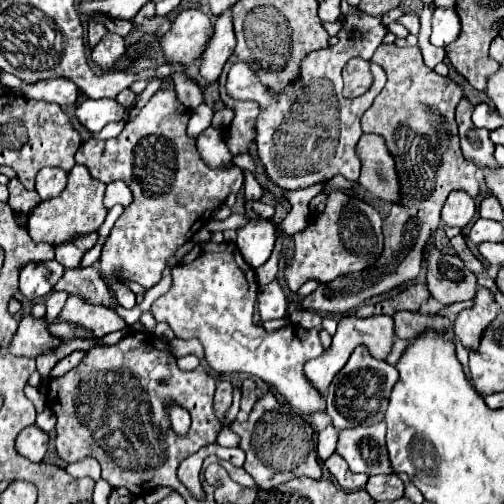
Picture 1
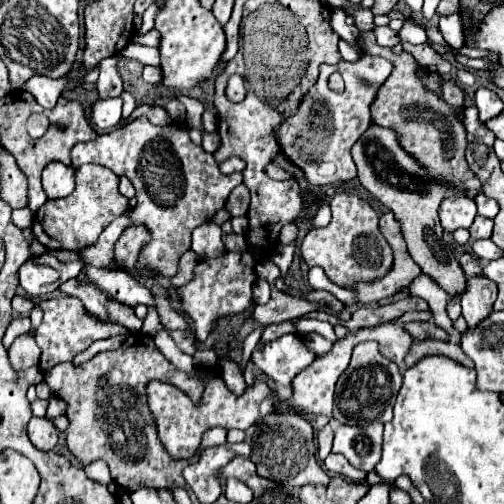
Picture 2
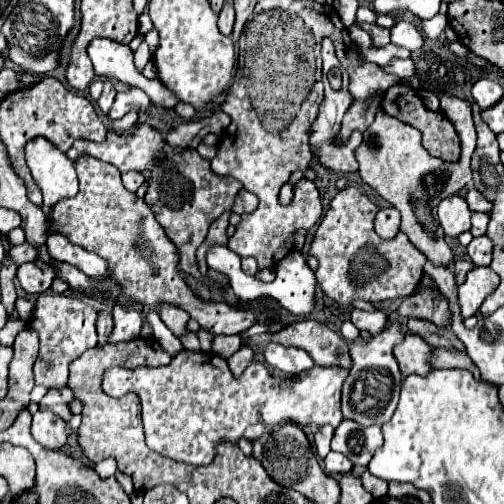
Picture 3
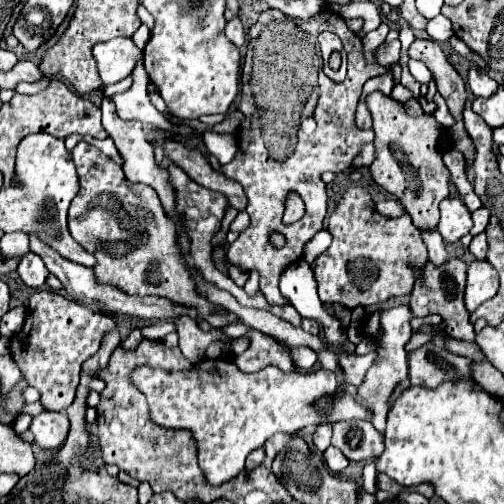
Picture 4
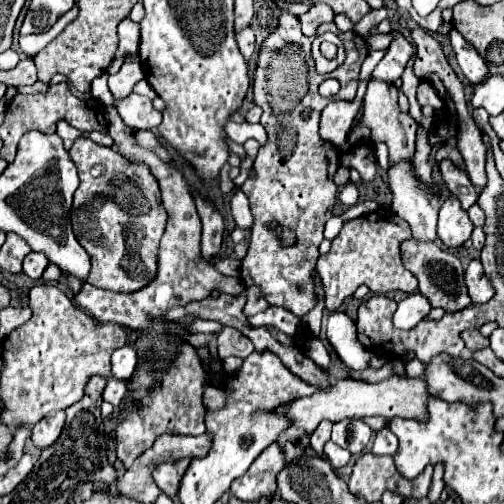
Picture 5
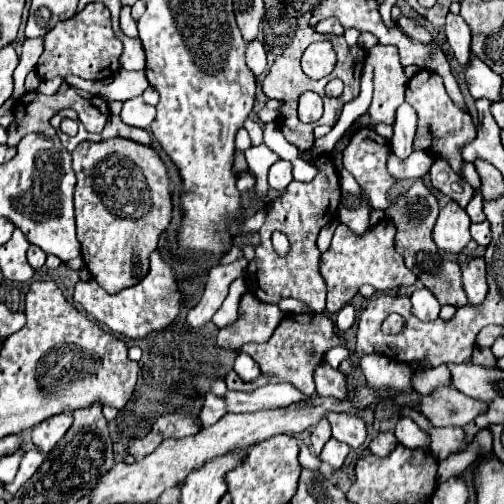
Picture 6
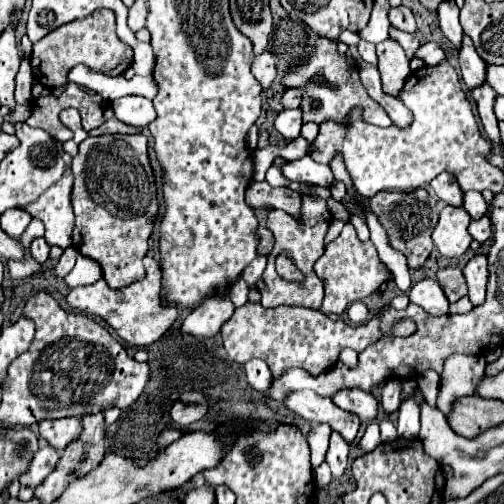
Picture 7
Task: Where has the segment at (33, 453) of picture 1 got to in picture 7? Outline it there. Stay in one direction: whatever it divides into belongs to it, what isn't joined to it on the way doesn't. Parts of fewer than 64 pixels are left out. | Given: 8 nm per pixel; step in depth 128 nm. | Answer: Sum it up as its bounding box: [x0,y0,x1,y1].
[38,418,82,450]

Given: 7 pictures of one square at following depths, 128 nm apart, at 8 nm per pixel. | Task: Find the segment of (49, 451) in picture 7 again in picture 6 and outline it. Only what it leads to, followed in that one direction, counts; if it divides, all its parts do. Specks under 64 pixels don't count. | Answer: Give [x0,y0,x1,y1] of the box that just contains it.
[4,450,46,494]

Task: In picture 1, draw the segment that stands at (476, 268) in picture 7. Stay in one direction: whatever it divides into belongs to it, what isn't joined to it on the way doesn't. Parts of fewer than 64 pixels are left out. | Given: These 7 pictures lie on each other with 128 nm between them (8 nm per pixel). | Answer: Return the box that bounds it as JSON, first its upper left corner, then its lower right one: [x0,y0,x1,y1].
[454,288,498,348]

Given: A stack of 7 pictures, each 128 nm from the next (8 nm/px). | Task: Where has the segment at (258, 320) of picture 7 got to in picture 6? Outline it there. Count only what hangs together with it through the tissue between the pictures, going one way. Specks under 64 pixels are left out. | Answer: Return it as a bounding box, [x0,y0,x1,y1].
[242,314,346,394]

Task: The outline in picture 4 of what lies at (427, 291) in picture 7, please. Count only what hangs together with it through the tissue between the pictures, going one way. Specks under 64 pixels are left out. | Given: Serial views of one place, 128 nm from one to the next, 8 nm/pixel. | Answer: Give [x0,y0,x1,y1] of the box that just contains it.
[358,306,414,434]

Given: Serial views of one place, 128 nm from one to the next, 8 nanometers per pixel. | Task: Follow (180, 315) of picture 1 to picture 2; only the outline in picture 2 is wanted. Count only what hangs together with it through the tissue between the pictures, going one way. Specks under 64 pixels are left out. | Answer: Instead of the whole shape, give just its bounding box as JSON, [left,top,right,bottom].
[180,252,316,388]

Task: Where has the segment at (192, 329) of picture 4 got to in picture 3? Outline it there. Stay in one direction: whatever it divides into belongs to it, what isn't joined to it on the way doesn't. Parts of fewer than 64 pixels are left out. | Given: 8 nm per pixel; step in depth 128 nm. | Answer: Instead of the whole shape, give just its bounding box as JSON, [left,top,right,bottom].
[158,308,242,360]

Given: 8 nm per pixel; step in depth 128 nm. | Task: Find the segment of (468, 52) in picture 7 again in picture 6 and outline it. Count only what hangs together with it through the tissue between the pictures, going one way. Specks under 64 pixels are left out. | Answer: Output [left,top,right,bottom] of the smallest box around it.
[464,54,500,102]

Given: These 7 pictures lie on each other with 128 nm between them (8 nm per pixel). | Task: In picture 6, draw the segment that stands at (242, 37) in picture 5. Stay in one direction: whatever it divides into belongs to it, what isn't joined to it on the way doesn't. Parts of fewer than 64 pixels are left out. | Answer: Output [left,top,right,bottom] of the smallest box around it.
[246,40,268,76]

